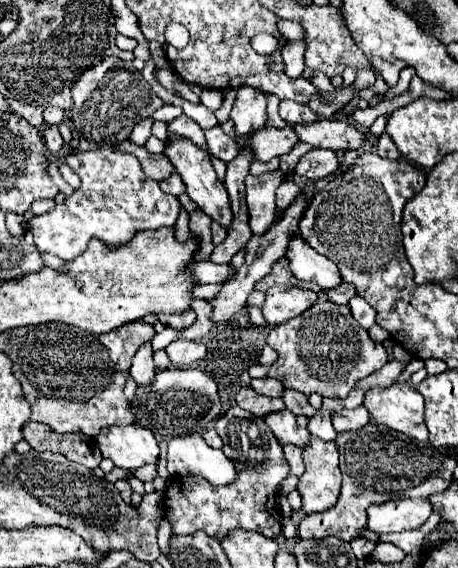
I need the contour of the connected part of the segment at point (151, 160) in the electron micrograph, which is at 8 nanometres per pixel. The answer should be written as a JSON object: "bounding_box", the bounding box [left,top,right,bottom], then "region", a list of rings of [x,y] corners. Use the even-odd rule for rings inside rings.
{"bounding_box":[118,140,172,182],"region":[[[124,140],[120,146],[118,146],[122,152],[128,152],[128,154],[134,154],[140,164],[142,164],[142,170],[148,178],[160,182],[160,180],[166,180],[170,178],[172,174],[172,164],[168,164],[168,160],[164,160],[164,156],[160,154],[150,154],[144,146],[136,146],[134,142],[130,140]]]}

